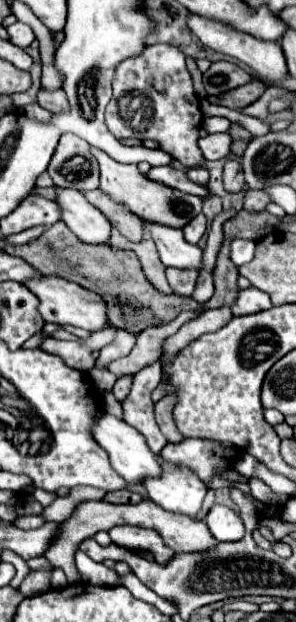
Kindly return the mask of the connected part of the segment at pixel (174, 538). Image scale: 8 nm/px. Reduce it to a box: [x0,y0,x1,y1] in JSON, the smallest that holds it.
[45,501,219,583]

